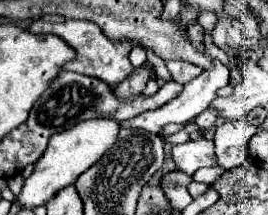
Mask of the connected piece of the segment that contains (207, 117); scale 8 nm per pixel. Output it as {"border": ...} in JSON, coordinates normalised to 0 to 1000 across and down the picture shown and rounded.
{"border":[[[769,507],[728,549],[728,567],[750,600],[772,609],[787,600],[791,572],[806,567],[810,540],[813,530],[806,516],[791,516],[791,507]]]}

